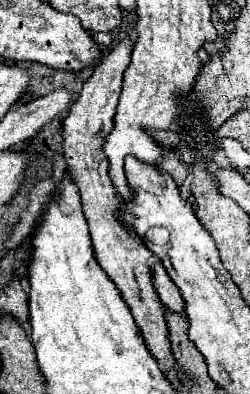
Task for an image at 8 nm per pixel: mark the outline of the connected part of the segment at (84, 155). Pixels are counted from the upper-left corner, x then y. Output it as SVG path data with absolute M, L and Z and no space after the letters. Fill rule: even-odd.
M120 41L108 57L104 57L96 67L92 77L84 83L80 97L70 107L70 115L64 119L64 159L68 165L68 173L76 181L80 195L82 195L82 207L84 215L90 225L92 245L96 259L100 267L108 273L108 277L116 283L120 289L124 301L128 303L136 325L140 327L140 333L144 337L144 343L152 357L156 359L160 371L166 375L174 369L174 355L170 347L168 337L168 325L166 325L166 311L160 303L160 297L156 295L156 289L152 287L152 271L150 271L150 259L152 253L136 239L136 235L128 233L126 227L120 227L116 221L116 207L120 207L120 195L116 193L110 175L108 175L108 159L102 151L106 137L110 135L114 127L114 115L118 107L118 97L122 91L122 73L126 71L130 63L134 41Z

